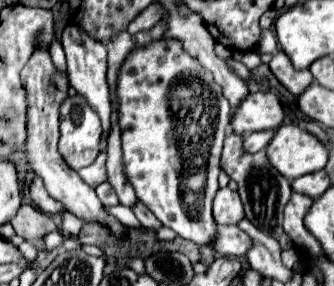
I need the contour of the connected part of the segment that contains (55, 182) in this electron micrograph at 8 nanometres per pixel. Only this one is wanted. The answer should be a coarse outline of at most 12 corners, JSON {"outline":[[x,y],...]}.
{"outline":[[38,44],[22,68],[26,160],[48,194],[116,238],[124,224],[58,152],[68,74]]}

